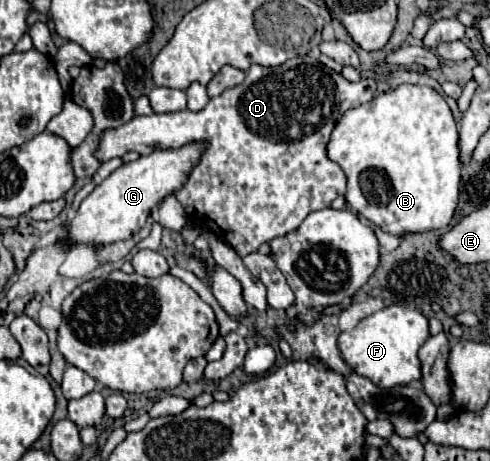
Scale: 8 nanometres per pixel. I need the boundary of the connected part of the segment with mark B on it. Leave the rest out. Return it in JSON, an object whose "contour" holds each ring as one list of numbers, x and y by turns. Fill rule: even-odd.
{"contour":[[399,85,397,89,393,91,387,91,383,95,377,95,373,101,361,105,361,107,355,107,355,109,349,109,341,121,335,125,333,129,333,135,331,135,331,141,327,145,327,155,337,161,343,171,347,171,347,179,349,179,349,185,347,185,347,207,351,205,353,211,357,211,359,215,365,215,369,221,373,221,375,225,379,225,383,231,387,233,393,233,393,235,401,235,401,233,413,233,413,231,429,231,429,229,437,229,437,227,447,227,451,217,453,217,453,211,459,203,459,185,461,185,461,159,459,159,459,129,457,129,457,121,445,101,443,95,439,95,433,87,421,87,421,85],[377,171,383,171,385,177,377,177]]}

